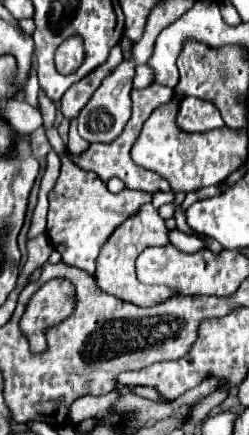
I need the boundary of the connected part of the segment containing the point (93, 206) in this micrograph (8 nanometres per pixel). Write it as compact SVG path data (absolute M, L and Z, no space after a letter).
M42 89L39 91L38 100L48 140L62 162L58 182L48 194L48 200L50 200L48 224L46 224L48 238L52 242L54 250L58 250L62 254L62 262L76 266L76 268L82 268L88 274L94 274L94 262L96 262L96 256L98 256L102 244L108 240L108 236L114 232L116 226L120 226L128 216L136 214L136 210L142 204L150 202L152 196L148 192L130 190L130 188L124 188L122 192L112 194L112 192L108 192L106 184L102 180L98 180L98 176L94 172L84 172L78 164L74 164L62 138L54 130L53 124L56 118L54 102L46 96Z

